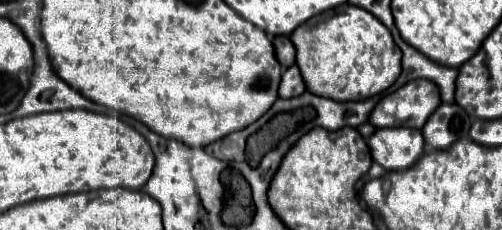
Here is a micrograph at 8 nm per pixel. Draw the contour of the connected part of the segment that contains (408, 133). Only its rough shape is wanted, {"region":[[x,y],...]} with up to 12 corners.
{"region":[[378,128],[370,142],[386,170],[410,168],[424,152],[422,130]]}

